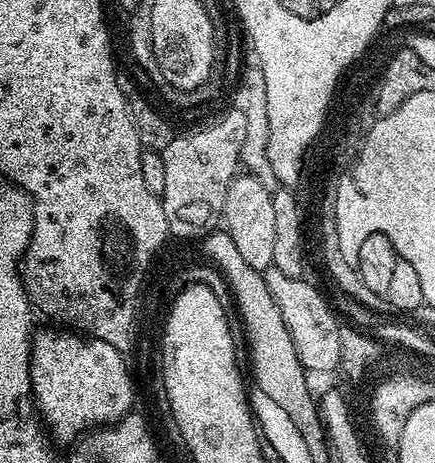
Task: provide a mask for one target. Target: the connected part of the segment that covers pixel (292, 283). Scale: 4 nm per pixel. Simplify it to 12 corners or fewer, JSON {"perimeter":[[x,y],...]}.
{"perimeter":[[316,284],[265,285],[309,373],[342,364],[341,319]]}

